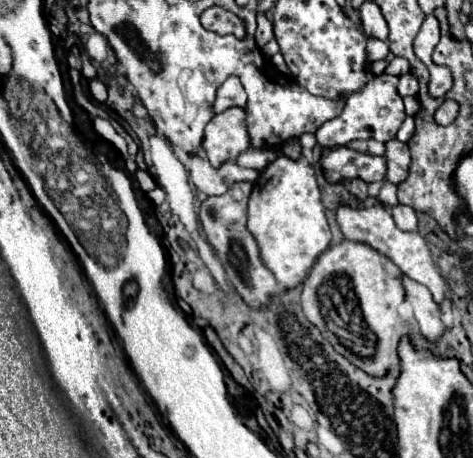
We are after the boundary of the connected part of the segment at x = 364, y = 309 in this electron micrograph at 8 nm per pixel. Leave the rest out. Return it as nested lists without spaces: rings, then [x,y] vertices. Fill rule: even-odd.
[[[345,239],[339,245],[329,247],[325,253],[319,255],[317,263],[313,265],[309,277],[303,283],[303,311],[305,317],[327,337],[331,333],[327,333],[327,319],[323,315],[323,303],[319,297],[319,289],[321,285],[345,285],[345,289],[355,289],[361,313],[363,313],[363,321],[369,325],[369,329],[377,335],[377,347],[375,353],[367,359],[361,359],[361,363],[357,363],[365,373],[381,377],[387,373],[389,365],[391,365],[391,349],[393,343],[397,341],[397,325],[399,325],[399,317],[397,317],[397,307],[403,301],[403,285],[401,285],[401,269],[391,261],[385,259],[385,255],[381,255],[379,251],[373,251],[373,247],[369,247],[367,243],[357,243],[357,241],[349,241]]]

